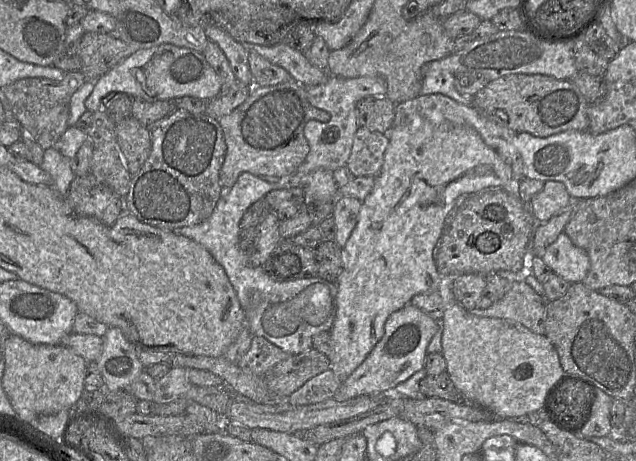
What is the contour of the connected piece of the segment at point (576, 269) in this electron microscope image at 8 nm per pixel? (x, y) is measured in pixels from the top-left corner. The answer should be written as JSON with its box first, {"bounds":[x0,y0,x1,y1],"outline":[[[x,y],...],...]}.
{"bounds":[543,231,590,284],"outline":[[[565,231],[546,247],[543,260],[554,273],[570,284],[582,282],[590,269],[587,252],[574,245]]]}

